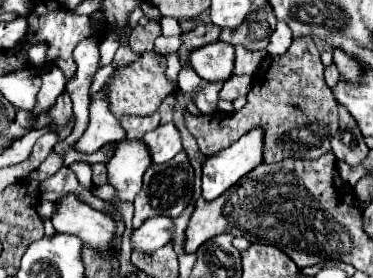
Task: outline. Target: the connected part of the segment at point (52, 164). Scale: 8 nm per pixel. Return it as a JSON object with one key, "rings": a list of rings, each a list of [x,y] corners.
{"rings":[[[52,150],[46,160],[38,168],[40,181],[42,182],[53,176],[62,166],[63,159]]]}

